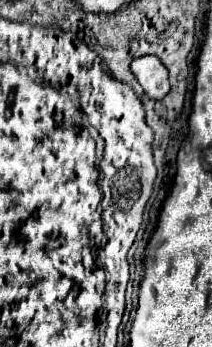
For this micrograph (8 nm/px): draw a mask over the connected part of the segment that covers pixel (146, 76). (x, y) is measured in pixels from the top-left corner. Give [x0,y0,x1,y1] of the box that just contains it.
[131,55,169,99]

